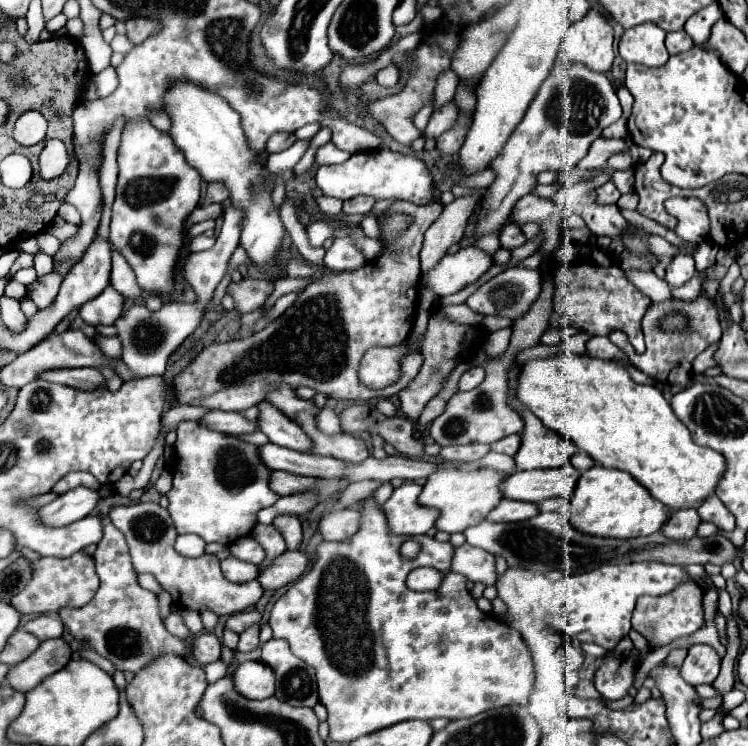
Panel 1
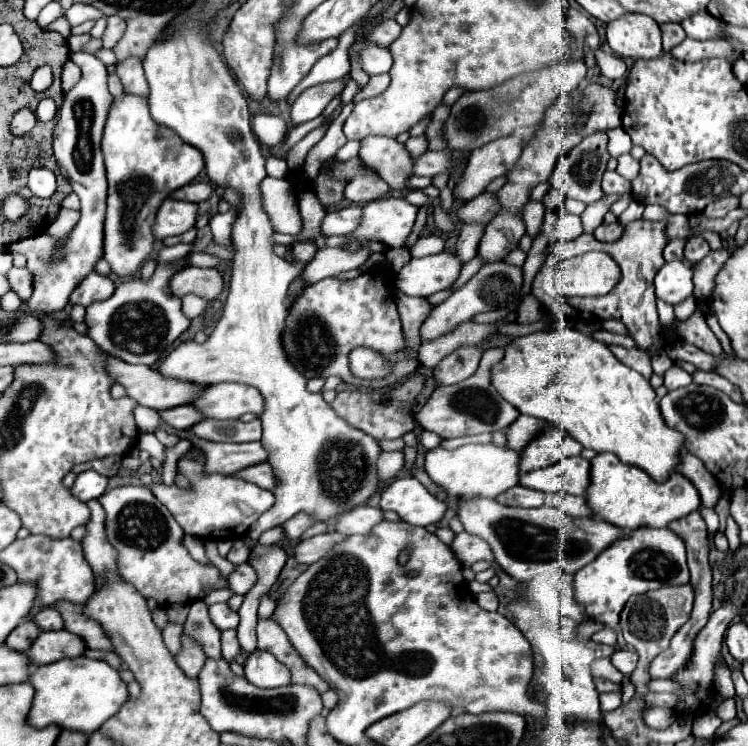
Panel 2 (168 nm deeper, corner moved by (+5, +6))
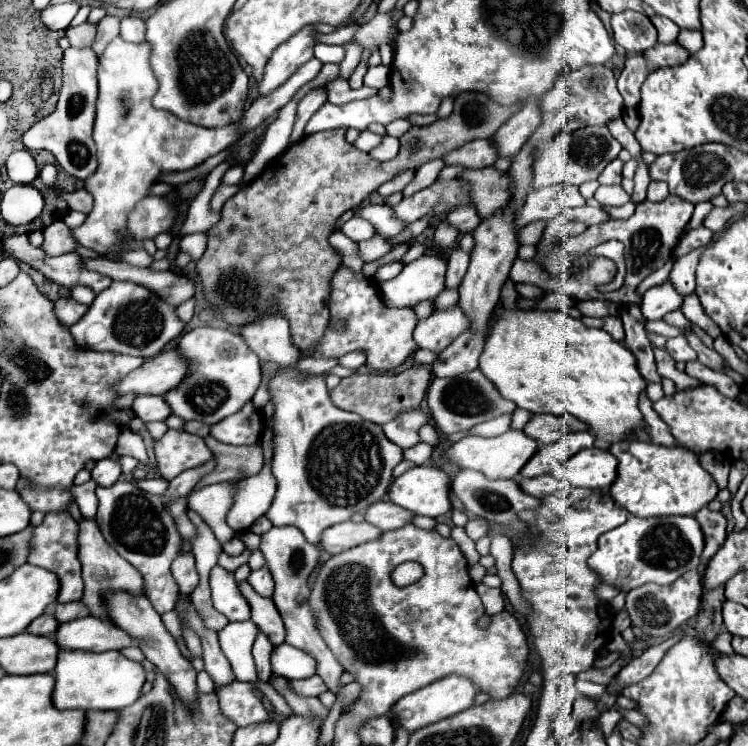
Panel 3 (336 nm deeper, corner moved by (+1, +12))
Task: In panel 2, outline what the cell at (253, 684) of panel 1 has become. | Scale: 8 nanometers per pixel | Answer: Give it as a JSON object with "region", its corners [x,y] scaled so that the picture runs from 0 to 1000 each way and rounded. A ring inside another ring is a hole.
{"region":[[[338,874],[325,890],[328,912],[346,922],[373,922],[386,917],[386,898],[360,874]]]}

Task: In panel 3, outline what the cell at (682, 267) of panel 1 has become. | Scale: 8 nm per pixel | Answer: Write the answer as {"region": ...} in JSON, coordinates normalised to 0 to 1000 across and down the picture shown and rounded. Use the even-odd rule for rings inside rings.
{"region":[[[889,378],[860,394],[857,421],[862,429],[884,429],[892,418],[905,416],[910,405],[913,405],[913,397],[905,394],[894,378]]]}

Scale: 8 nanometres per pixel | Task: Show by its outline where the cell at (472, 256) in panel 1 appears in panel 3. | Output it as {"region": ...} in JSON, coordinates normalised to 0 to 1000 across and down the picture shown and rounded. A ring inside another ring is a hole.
{"region":[[[563,343],[544,354],[528,373],[507,378],[507,397],[520,413],[555,413],[560,405],[582,402],[595,386],[598,354],[587,343]]]}

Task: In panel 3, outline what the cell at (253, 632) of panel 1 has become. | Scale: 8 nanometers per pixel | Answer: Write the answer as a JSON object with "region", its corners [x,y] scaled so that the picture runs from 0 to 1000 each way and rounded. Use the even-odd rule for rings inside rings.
{"region":[[[346,847],[341,866],[338,866],[338,879],[341,879],[341,890],[344,890],[344,909],[349,914],[357,914],[362,909],[362,861],[357,858],[357,853],[352,847]]]}

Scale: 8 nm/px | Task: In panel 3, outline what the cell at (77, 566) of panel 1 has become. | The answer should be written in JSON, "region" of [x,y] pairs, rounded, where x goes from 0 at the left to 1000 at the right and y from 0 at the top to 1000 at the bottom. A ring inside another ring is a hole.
{"region":[[[66,686],[60,689],[60,697],[44,710],[41,724],[41,740],[36,753],[63,761],[79,772],[82,794],[79,807],[95,807],[106,804],[111,799],[111,777],[108,777],[108,756],[103,751],[103,700],[95,694],[92,686]]]}

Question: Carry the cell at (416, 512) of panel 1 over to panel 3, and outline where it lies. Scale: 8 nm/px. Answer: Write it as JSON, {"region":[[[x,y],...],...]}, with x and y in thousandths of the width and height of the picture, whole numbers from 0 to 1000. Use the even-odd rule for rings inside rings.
{"region":[[[555,625],[523,649],[520,668],[560,692],[584,694],[603,684],[600,660],[600,638],[590,627]]]}

